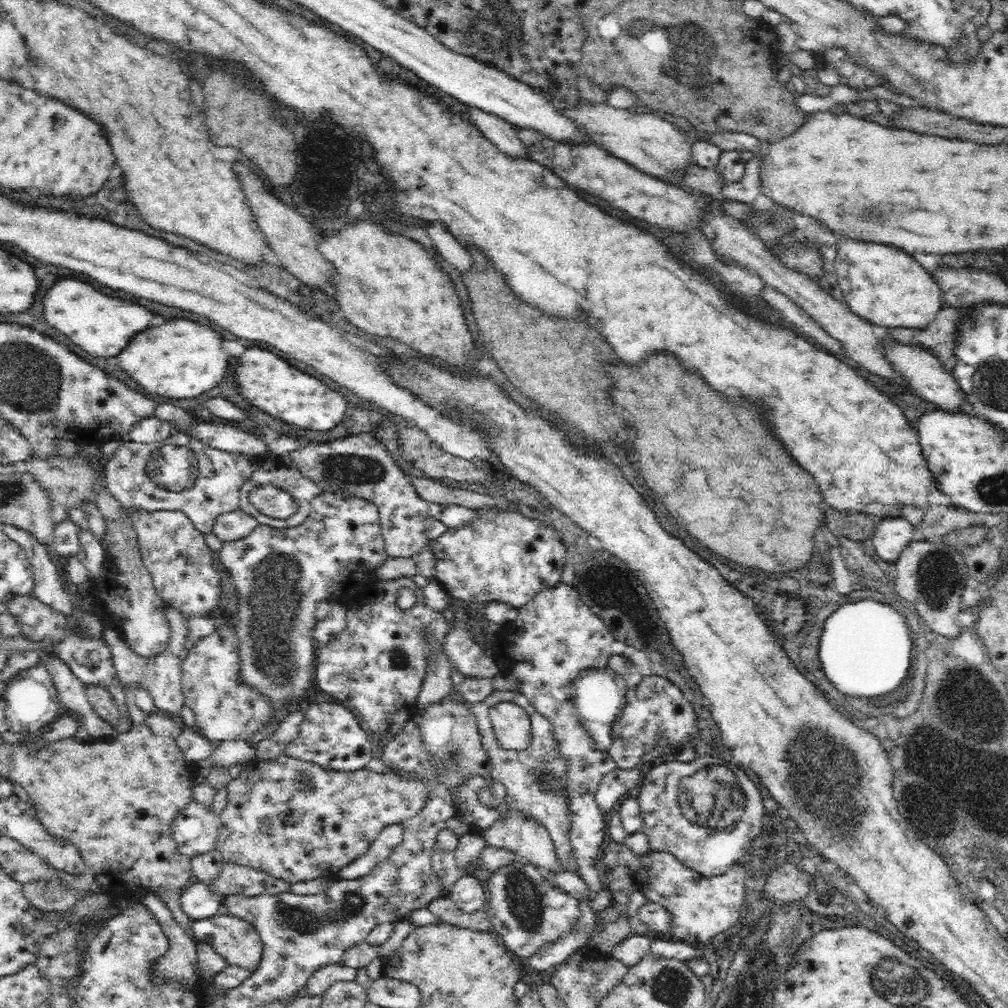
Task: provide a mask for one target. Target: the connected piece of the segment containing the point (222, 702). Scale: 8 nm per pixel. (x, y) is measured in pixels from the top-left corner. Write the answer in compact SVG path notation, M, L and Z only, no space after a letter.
M228 625L201 638L183 660L181 679L185 706L192 709L196 717L195 732L208 740L244 741L271 717L268 702L237 680L237 661L236 635Z

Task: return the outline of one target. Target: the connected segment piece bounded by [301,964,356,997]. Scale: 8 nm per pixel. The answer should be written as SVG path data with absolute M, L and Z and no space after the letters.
M327 964L306 980L301 994L310 997L322 995L332 984L340 980L354 980L356 969L344 964Z

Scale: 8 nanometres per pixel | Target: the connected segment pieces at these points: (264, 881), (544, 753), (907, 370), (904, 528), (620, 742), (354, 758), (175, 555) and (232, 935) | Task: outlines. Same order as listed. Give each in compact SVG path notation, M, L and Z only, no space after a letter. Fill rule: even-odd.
M222 862L218 876L206 880L194 879L202 882L210 891L224 897L233 894L244 896L258 896L258 894L278 894L286 892L286 881L274 878L268 873L244 866L237 862Z
M518 690L492 691L482 702L470 706L475 716L483 747L488 751L493 770L489 778L480 776L474 777L460 791L458 796L458 807L460 807L459 818L468 824L472 829L483 831L500 816L509 812L509 809L524 810L524 813L534 817L544 823L551 834L551 840L555 845L555 855L560 868L568 869L572 873L579 874L579 864L576 857L566 843L566 833L568 829L568 819L566 819L565 794L565 764L553 754L552 733L550 733L550 723L542 715L535 711L534 705ZM499 702L513 702L527 710L531 718L532 744L528 750L516 752L516 750L504 750L496 743L496 737L492 732L490 724L489 710Z
M887 343L887 346L889 346L887 353L890 361L896 365L895 367L911 384L913 393L917 393L925 400L941 406L944 410L952 410L953 412L966 410L960 387L957 386L952 378L952 373L944 371L944 368L940 367L941 365L938 363L937 358L924 351L916 350L916 347L908 347L898 343Z
M900 516L880 521L876 536L873 536L873 545L882 560L895 563L902 556L904 548L915 538L918 538L916 529Z
M660 675L643 677L643 681L627 693L627 704L622 719L613 724L615 743L608 752L614 759L616 769L641 768L642 756L652 750L659 738L666 746L683 746L687 737L695 732L695 714L690 701L672 681Z
M326 701L311 704L302 716L297 737L286 746L288 756L318 764L324 769L356 771L365 768L378 752L376 744L362 728L350 709L338 702Z
M101 481L96 501L107 521L124 523L126 527L132 527L136 531L136 547L140 550L142 564L150 573L154 589L164 602L169 602L188 614L211 614L218 608L222 590L219 573L212 566L214 553L204 543L202 533L184 513L126 509L108 494Z
M217 914L211 918L192 921L188 925L180 927L182 927L184 934L188 934L196 946L211 944L214 950L224 958L227 965L248 971L248 974L254 974L258 970L260 963L263 962L264 943L259 937L258 931L252 927L252 924L236 916L220 916Z

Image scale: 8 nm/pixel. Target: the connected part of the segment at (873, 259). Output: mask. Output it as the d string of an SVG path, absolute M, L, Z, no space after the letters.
M856 240L842 242L837 251L835 271L844 293L844 304L874 326L923 329L943 308L940 288L932 276L904 250Z

